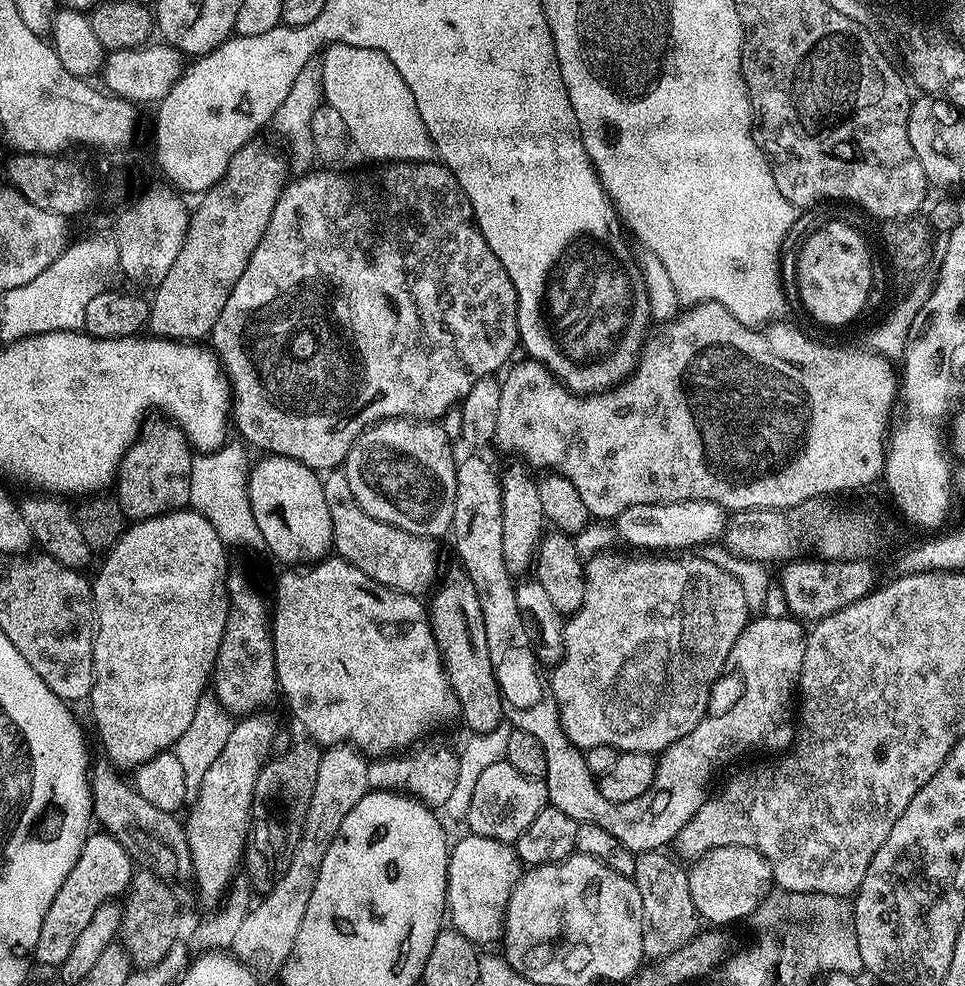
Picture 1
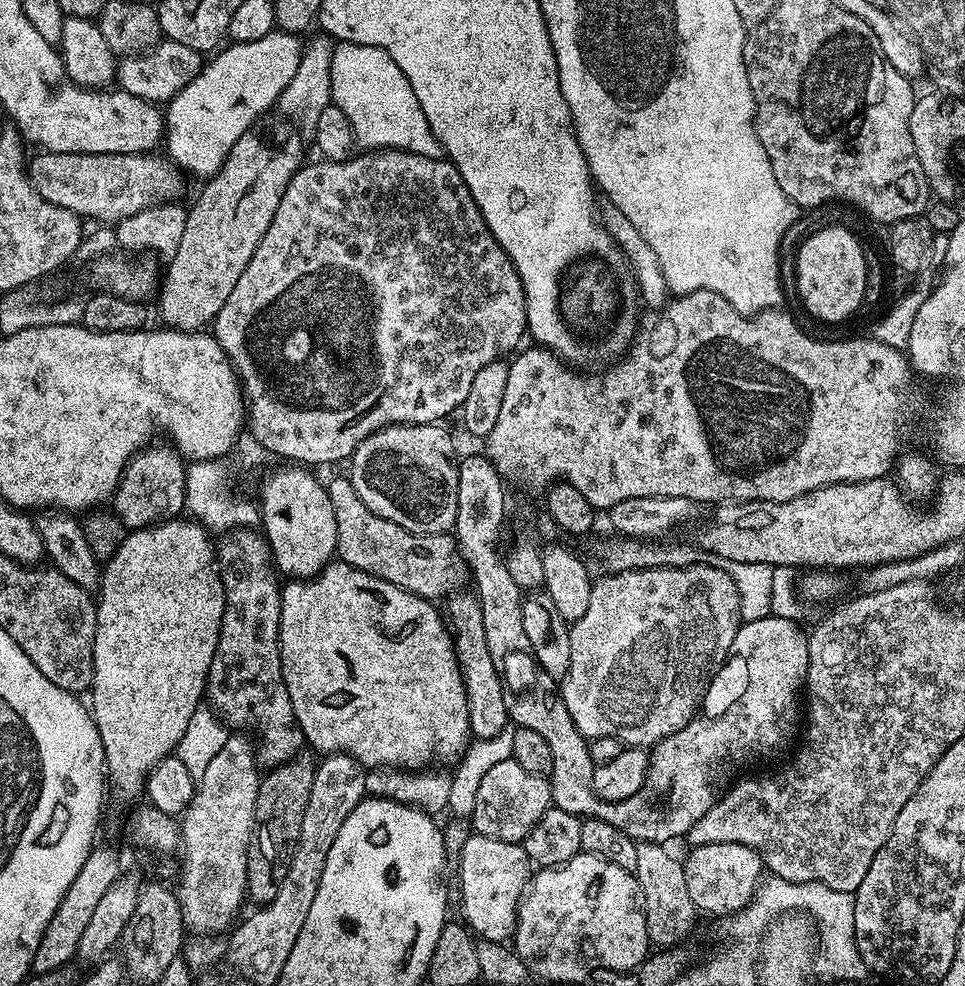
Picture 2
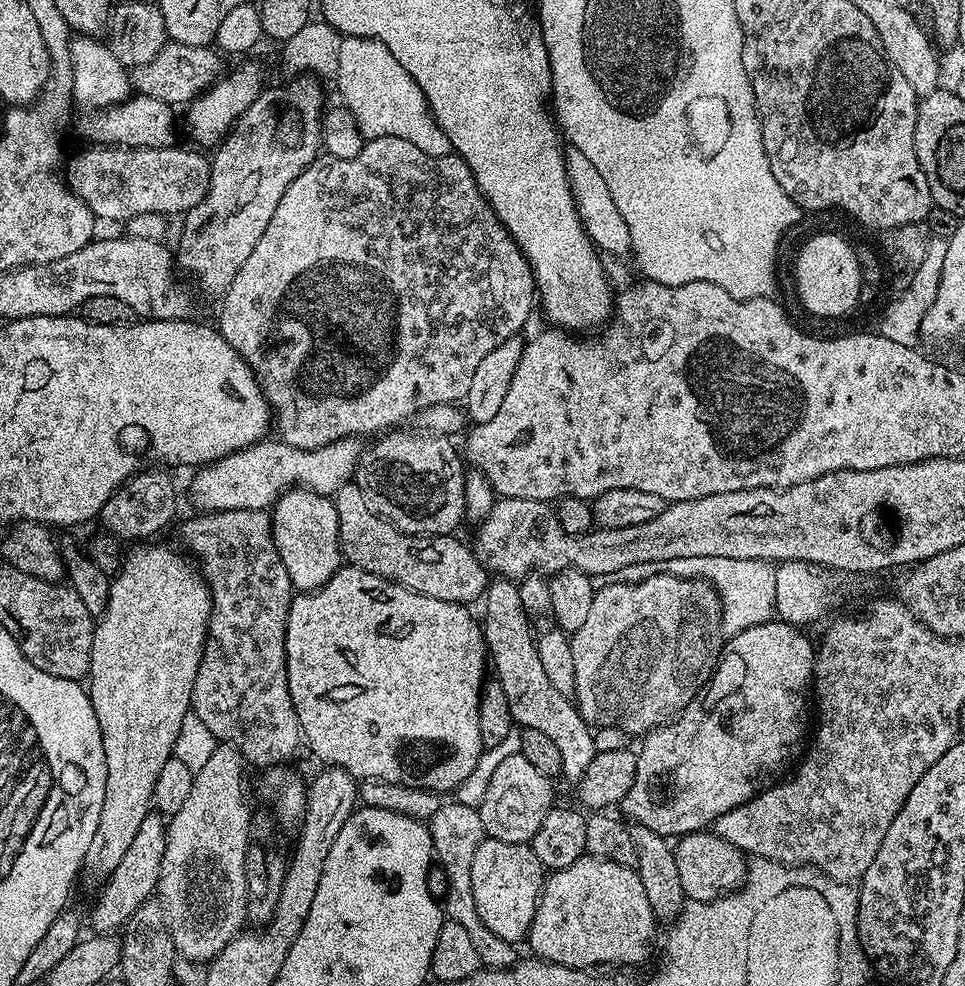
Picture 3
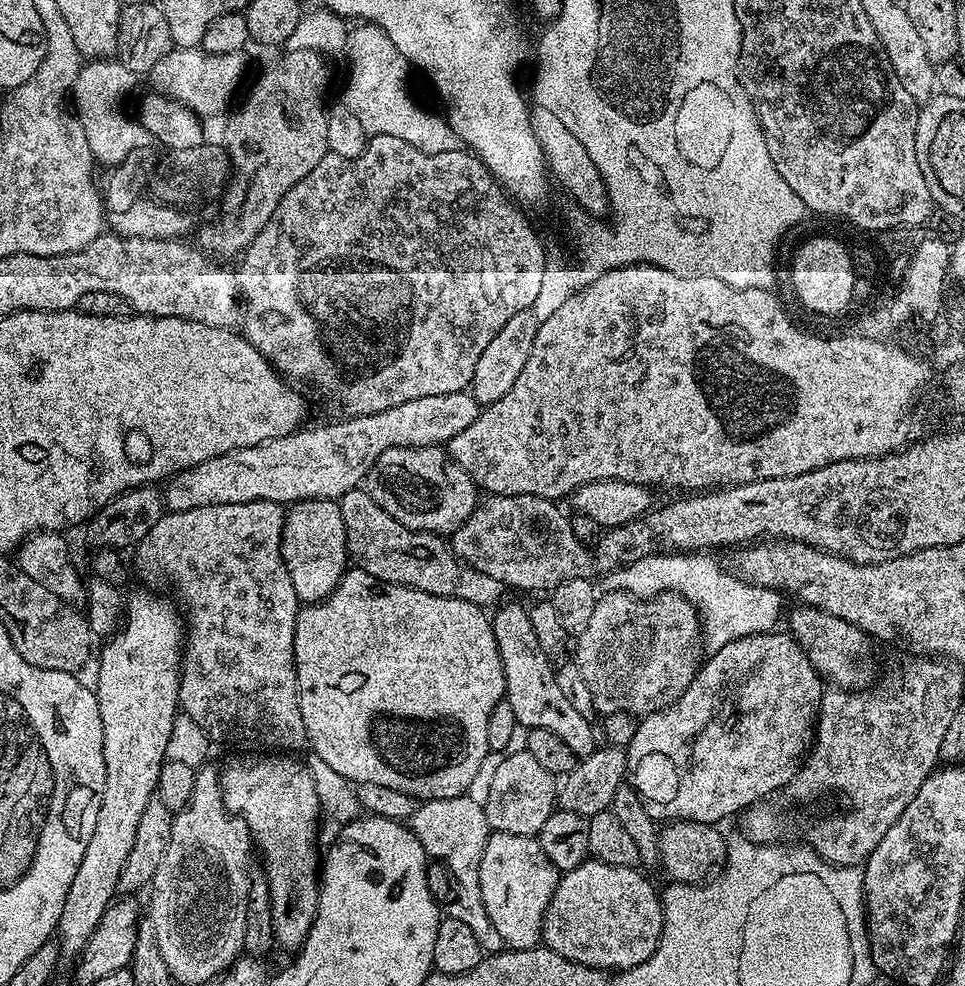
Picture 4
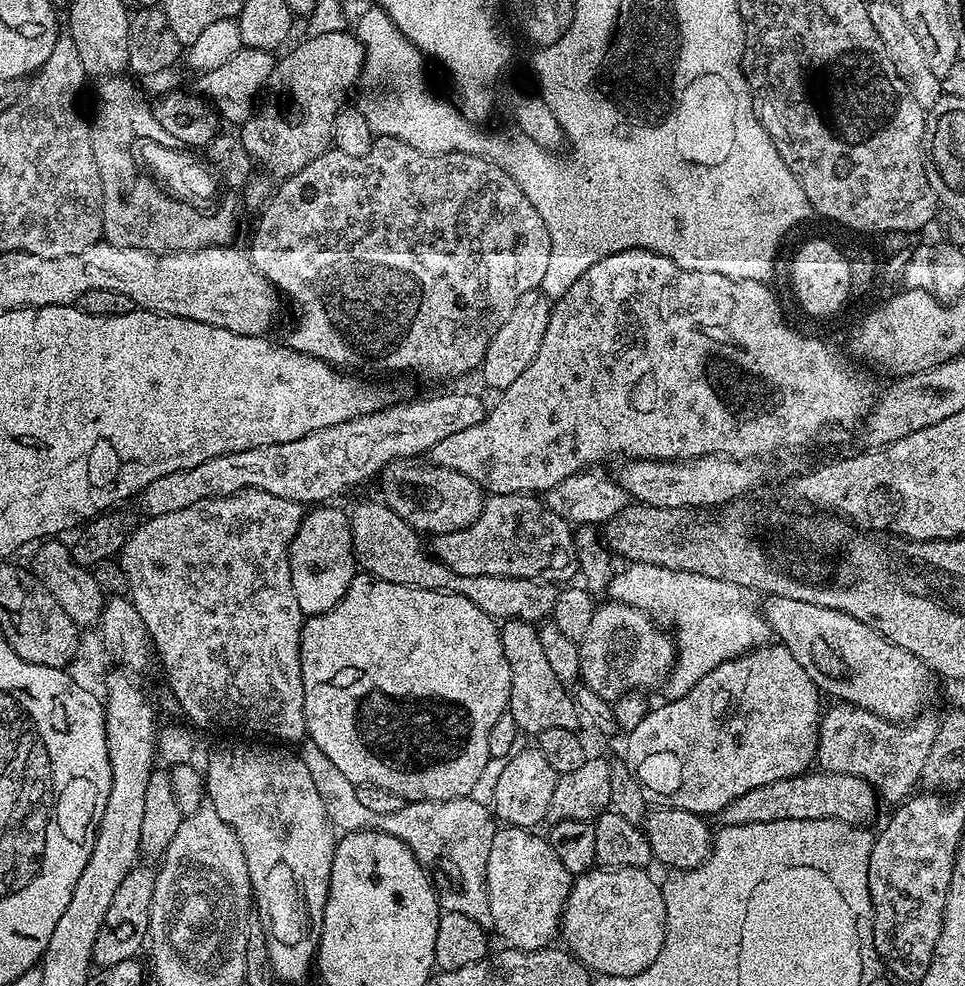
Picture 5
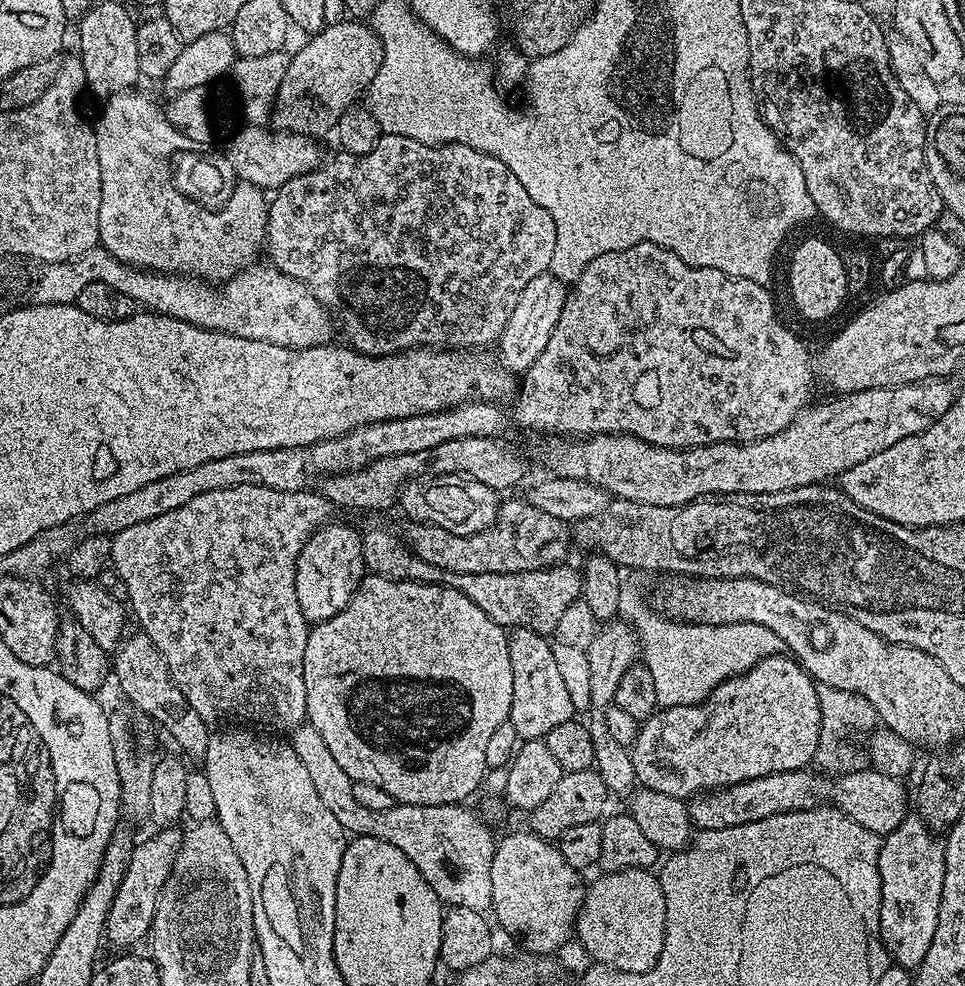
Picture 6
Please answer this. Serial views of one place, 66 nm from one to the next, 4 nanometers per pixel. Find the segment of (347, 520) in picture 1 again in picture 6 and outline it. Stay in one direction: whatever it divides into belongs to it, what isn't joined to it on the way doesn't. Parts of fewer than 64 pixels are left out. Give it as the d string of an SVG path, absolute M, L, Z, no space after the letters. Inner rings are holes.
M372 528L369 532L365 531L363 537L364 566L371 575L381 576L387 580L409 580L419 584L443 584L446 588L458 590L462 594L466 594L466 598L470 598L470 602L474 602L474 606L478 606L486 614L490 614L490 618L494 618L494 622L501 624L505 630L525 628L545 634L555 633L558 618L562 618L566 606L570 606L582 596L581 573L577 569L575 572L574 569L568 568L569 566L530 570L522 574L458 574L450 570L442 570L438 566L430 566L430 562L422 562L422 558L418 558L418 554L414 554L410 550L408 541L404 539L403 535L396 533L395 536L388 528Z

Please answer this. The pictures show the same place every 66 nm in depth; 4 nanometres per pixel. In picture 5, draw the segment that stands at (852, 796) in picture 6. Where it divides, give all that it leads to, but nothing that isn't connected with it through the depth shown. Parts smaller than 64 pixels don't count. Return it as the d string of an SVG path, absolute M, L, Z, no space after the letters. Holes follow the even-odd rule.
M808 770L803 775L771 782L742 794L722 813L725 825L765 824L779 820L840 820L853 826L867 825L867 820L876 812L878 797L875 788L862 778L837 772Z

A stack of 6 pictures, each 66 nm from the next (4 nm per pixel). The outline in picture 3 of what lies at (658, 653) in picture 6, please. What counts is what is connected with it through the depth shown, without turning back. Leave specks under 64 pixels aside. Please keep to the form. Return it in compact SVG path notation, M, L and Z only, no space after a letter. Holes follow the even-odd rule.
M670 558L666 562L642 562L614 570L614 574L598 574L594 577L596 588L605 588L611 584L636 584L665 572L671 576L681 576L695 580L707 580L713 584L720 596L722 606L722 632L725 637L738 635L748 627L771 621L776 616L774 602L774 578L776 569L766 560L735 560L734 558Z

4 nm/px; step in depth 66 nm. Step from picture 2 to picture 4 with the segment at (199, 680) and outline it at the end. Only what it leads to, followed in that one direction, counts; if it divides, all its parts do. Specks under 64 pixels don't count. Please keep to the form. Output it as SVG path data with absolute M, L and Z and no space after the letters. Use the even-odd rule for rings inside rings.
M144 590L148 592L136 592L133 596L129 595L126 600L126 607L122 617L122 623L119 629L107 637L104 649L100 652L100 661L96 664L96 684L94 691L96 701L98 702L98 714L102 714L102 750L104 751L104 761L106 762L106 786L102 790L102 806L98 810L98 822L94 822L94 834L90 834L90 842L86 846L86 854L82 854L82 866L78 866L78 874L74 874L74 882L70 882L70 890L66 894L66 906L62 906L62 914L58 925L58 943L60 946L61 957L65 961L75 961L80 955L80 951L86 946L90 934L102 922L102 914L117 899L118 889L120 886L120 875L126 866L126 858L130 858L130 849L134 847L134 837L138 834L138 821L142 818L142 813L146 810L146 802L156 795L158 786L158 774L162 770L166 759L166 742L170 740L170 729L174 727L174 718L178 714L178 705L180 702L180 666L184 655L184 645L186 643L186 624L178 611L177 605L171 599L167 600L164 596L155 596L155 591Z

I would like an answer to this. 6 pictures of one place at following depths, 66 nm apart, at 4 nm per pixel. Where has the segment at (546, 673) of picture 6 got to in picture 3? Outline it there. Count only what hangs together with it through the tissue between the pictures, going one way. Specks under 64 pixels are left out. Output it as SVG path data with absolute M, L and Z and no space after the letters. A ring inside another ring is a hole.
M496 578L488 585L487 592L482 597L484 604L484 616L482 615L482 627L484 629L484 643L487 655L490 657L490 664L496 667L495 679L506 690L506 702L510 702L510 714L513 721L520 728L533 728L542 730L542 734L547 734L554 741L554 746L558 746L558 754L562 754L562 776L569 782L575 782L586 774L586 766L590 766L594 749L592 746L593 729L582 718L582 714L576 709L575 703L569 697L558 694L554 690L553 683L549 681L549 676L542 667L541 659L536 649L537 637L532 634L533 621L526 614L522 606L522 594L519 587L507 578Z

